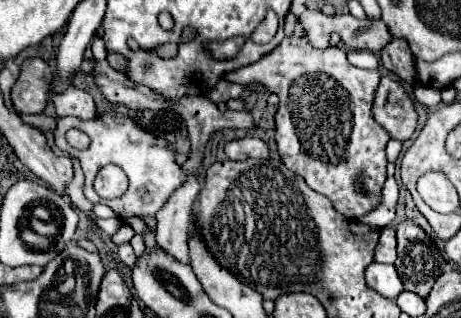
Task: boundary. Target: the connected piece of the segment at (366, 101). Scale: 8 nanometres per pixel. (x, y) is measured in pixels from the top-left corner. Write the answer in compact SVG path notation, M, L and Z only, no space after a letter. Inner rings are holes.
M307 36L283 38L283 42L273 52L265 54L255 64L225 74L227 82L237 82L237 84L257 82L279 96L279 108L275 114L275 142L283 164L295 174L303 176L309 188L325 194L333 202L333 206L341 214L347 214L349 218L361 218L381 204L381 188L387 178L385 144L389 142L391 136L383 126L375 122L371 112L379 78L381 78L379 72L351 66L347 62L345 50L315 48ZM357 176L363 176L363 186L367 194L355 190Z

